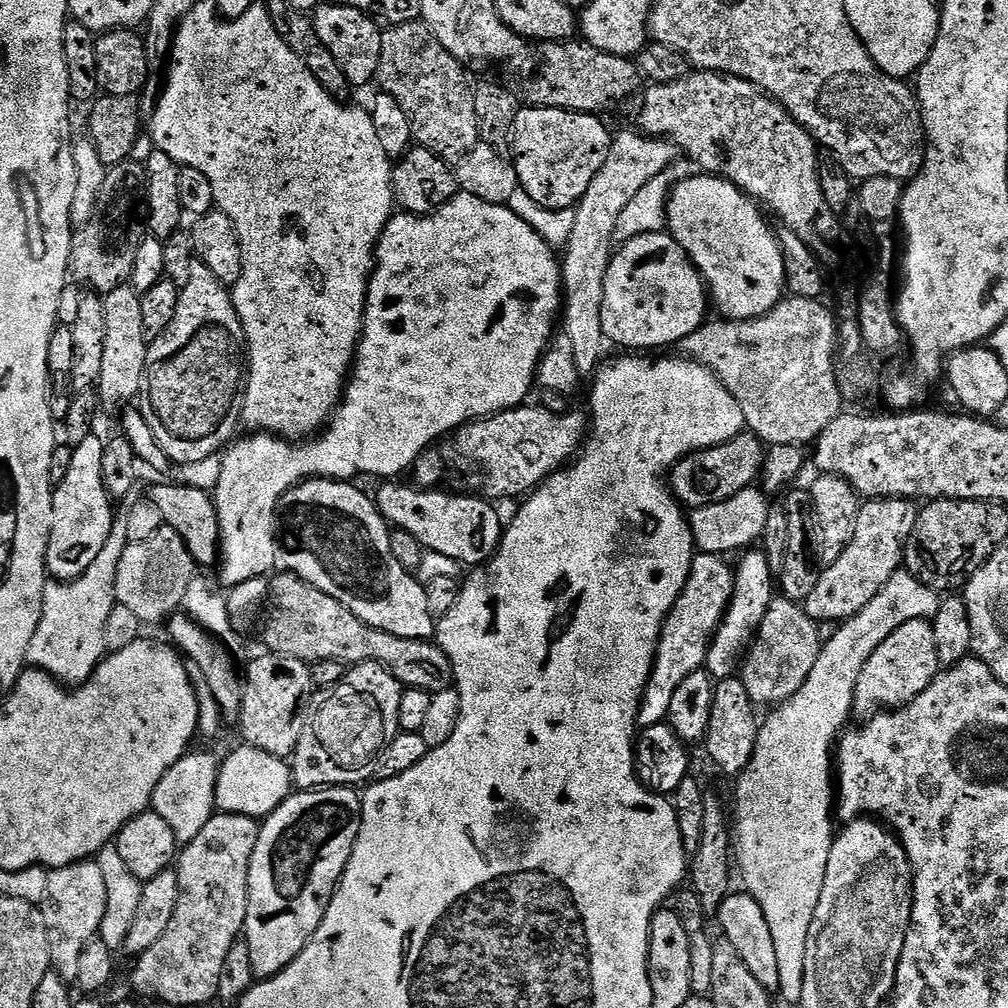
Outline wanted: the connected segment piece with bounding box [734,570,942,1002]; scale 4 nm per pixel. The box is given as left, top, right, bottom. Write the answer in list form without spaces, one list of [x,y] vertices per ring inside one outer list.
[[[907,570],[895,572],[890,578],[890,582],[886,582],[886,586],[882,586],[882,590],[878,590],[878,594],[874,594],[874,599],[868,605],[862,606],[862,610],[857,616],[852,616],[843,621],[837,627],[840,629],[829,640],[827,637],[823,641],[818,658],[814,662],[814,670],[810,670],[810,678],[806,678],[806,682],[802,687],[792,697],[785,700],[783,704],[773,707],[769,711],[772,713],[768,717],[763,717],[760,733],[754,746],[754,754],[735,781],[735,784],[737,784],[736,822],[734,818],[734,860],[739,870],[741,868],[744,871],[744,884],[748,887],[745,888],[747,895],[754,897],[758,902],[758,906],[762,906],[762,914],[766,914],[766,922],[770,925],[770,935],[774,937],[774,951],[778,958],[779,999],[796,1002],[799,1001],[802,994],[804,967],[806,966],[806,938],[810,934],[810,922],[814,922],[814,910],[818,910],[818,898],[822,898],[822,882],[826,878],[826,862],[830,858],[830,850],[834,839],[834,828],[832,832],[832,816],[834,820],[834,745],[849,723],[849,721],[847,722],[848,715],[853,715],[856,687],[858,686],[858,678],[862,674],[862,666],[866,666],[870,654],[874,654],[874,650],[878,650],[878,646],[882,646],[882,642],[886,642],[886,638],[890,638],[890,634],[894,634],[894,630],[898,630],[898,626],[906,626],[906,622],[934,618],[940,609],[941,599],[941,593],[935,592],[930,586],[926,586],[914,573]]]

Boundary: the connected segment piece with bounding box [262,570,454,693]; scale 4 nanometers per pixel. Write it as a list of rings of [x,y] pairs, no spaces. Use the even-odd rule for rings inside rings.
[[[291,572],[273,575],[268,589],[266,615],[262,620],[264,644],[268,652],[305,660],[308,665],[317,660],[337,660],[340,664],[371,664],[379,662],[388,668],[405,688],[421,688],[436,693],[453,687],[452,663],[448,655],[432,640],[398,638],[378,630],[358,618],[342,602],[322,594]]]

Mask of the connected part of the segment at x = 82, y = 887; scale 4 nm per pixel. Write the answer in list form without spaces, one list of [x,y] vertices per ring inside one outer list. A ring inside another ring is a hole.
[[[95,859],[81,860],[79,864],[49,871],[42,911],[50,938],[52,968],[64,980],[79,981],[78,962],[88,943],[99,937],[102,920],[106,918],[107,897],[102,866]]]

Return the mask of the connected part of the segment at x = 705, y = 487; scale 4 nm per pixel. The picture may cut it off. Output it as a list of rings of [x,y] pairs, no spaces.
[[[743,431],[739,436],[721,444],[702,448],[691,456],[683,456],[670,473],[670,491],[685,509],[714,506],[714,502],[726,502],[742,490],[753,487],[764,469],[766,445],[756,433]]]

